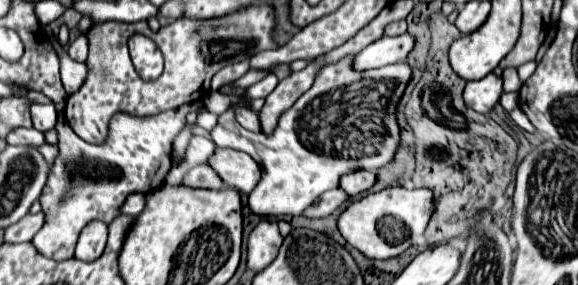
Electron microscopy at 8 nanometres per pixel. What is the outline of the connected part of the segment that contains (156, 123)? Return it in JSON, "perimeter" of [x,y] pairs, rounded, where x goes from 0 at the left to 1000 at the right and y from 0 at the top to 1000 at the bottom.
{"perimeter":[[[330,358],[320,372],[310,372],[303,386],[289,386],[289,393],[275,393],[265,407],[227,407],[216,393],[202,393],[192,414],[192,442],[189,442],[189,477],[178,505],[151,505],[147,491],[140,491],[116,435],[116,421],[106,407],[99,421],[99,477],[102,477],[102,547],[95,554],[95,575],[88,582],[88,618],[81,625],[81,646],[71,674],[71,744],[78,751],[78,786],[74,800],[57,828],[57,863],[81,905],[92,912],[116,912],[126,905],[130,891],[130,863],[133,863],[133,835],[140,821],[140,807],[161,779],[161,772],[175,772],[182,786],[192,786],[196,765],[202,765],[209,751],[209,723],[216,709],[216,695],[223,681],[254,681],[265,674],[268,660],[279,660],[285,639],[285,618],[296,589],[296,526],[299,526],[299,491],[303,477],[320,449],[324,435],[324,400],[327,393],[344,393],[351,386],[355,365],[344,358]]]}

